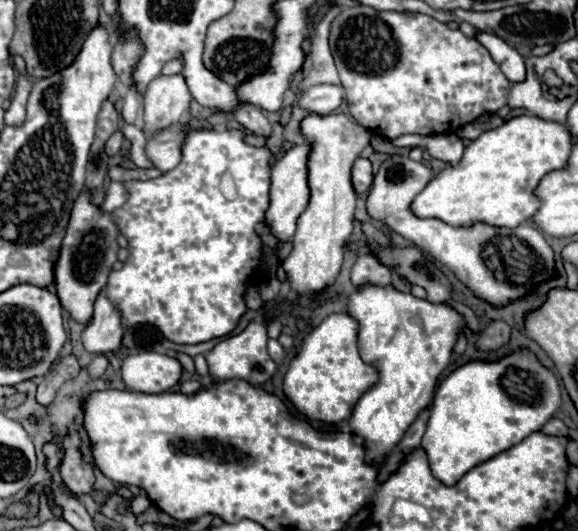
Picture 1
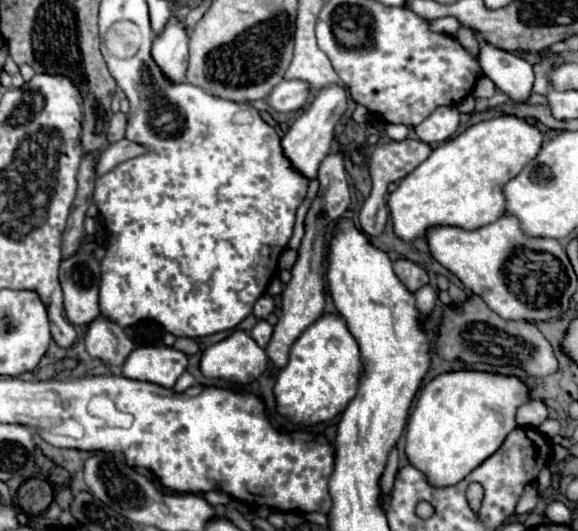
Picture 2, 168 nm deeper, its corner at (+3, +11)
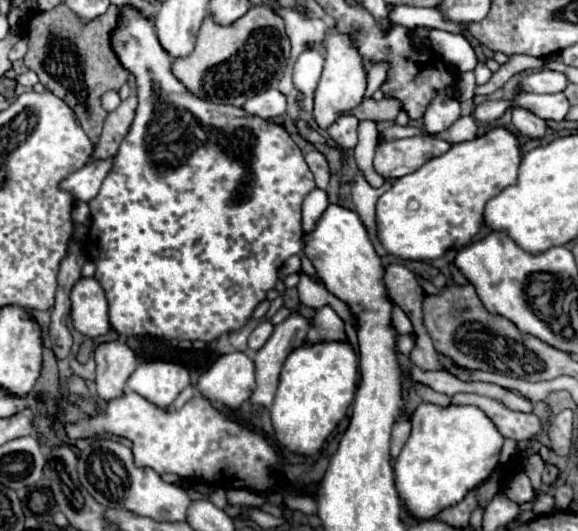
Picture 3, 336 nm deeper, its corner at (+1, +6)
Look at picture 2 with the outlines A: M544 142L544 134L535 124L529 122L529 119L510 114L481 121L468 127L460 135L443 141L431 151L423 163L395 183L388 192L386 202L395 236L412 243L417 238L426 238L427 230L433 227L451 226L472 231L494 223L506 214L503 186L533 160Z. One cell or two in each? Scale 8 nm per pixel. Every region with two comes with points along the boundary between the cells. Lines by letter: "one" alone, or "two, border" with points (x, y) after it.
A: one

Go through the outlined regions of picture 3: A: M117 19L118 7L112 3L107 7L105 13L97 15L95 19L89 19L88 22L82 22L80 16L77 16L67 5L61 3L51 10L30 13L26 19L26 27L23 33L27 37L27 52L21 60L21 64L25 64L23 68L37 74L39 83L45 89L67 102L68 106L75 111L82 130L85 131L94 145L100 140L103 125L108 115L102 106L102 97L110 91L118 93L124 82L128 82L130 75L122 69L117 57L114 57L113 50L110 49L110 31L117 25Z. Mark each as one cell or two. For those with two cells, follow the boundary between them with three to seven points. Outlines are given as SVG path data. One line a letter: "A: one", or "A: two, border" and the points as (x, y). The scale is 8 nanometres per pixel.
A: one

